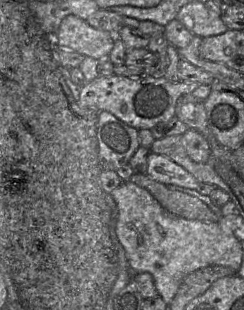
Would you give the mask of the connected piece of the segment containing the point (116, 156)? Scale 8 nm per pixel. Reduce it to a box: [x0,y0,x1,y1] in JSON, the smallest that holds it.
[96,111,141,171]

